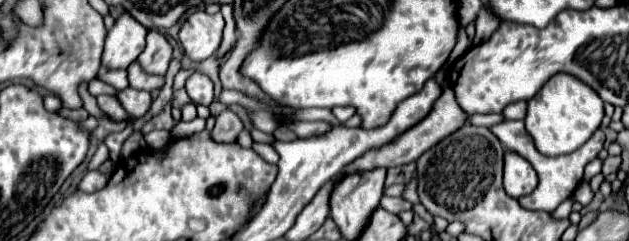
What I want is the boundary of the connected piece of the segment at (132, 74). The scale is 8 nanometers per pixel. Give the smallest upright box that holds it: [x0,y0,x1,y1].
[127,62,163,90]

